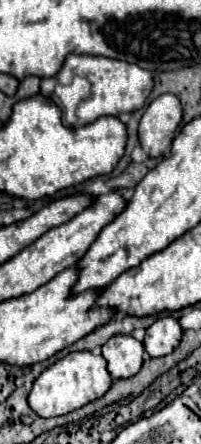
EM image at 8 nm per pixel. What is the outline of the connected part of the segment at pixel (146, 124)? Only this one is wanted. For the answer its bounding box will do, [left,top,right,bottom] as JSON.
[138,94,182,158]

